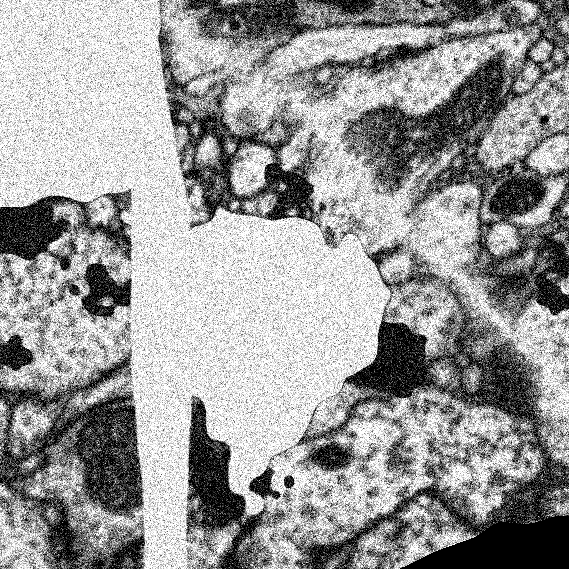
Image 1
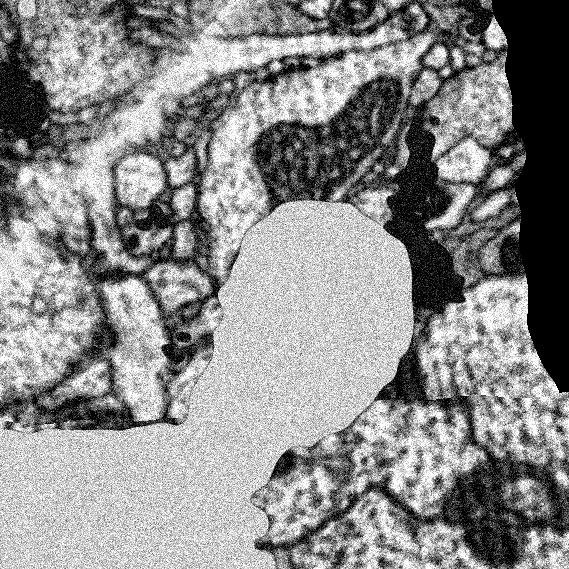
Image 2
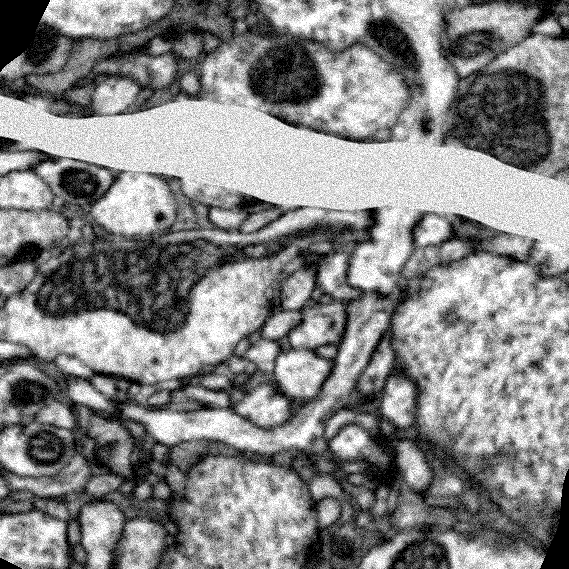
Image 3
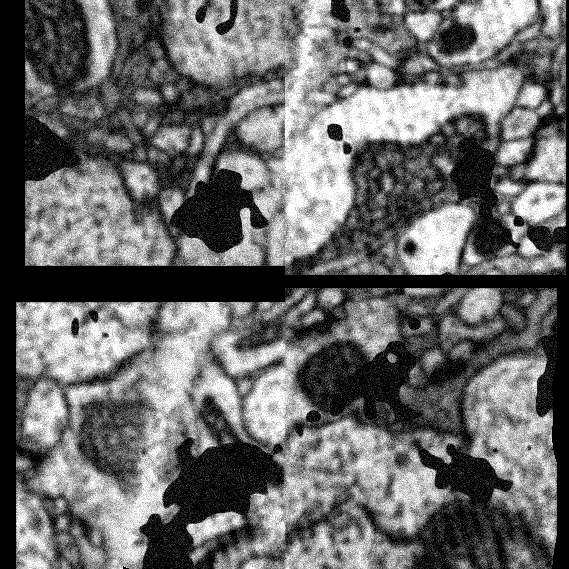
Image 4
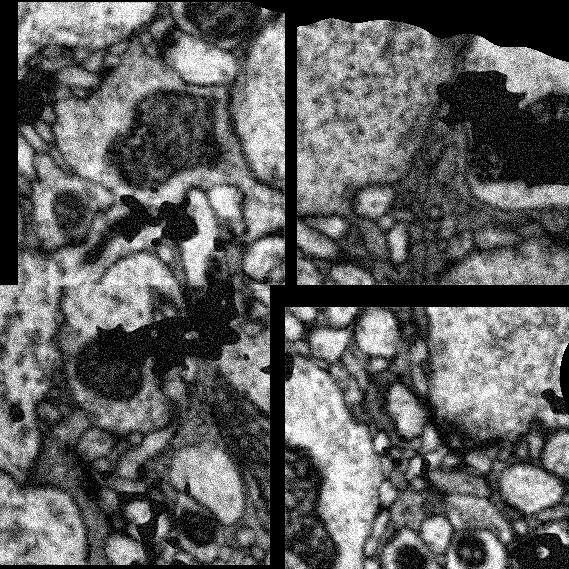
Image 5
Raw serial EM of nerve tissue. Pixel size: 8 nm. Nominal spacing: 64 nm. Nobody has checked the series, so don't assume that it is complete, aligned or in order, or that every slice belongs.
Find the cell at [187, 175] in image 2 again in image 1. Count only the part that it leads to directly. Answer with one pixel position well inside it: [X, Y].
[292, 156]

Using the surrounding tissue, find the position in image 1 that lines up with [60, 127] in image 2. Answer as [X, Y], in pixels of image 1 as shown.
[181, 98]

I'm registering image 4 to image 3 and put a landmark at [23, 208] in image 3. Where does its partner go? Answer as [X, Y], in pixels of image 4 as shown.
[536, 185]

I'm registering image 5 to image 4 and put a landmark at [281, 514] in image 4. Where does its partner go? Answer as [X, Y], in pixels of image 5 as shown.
[36, 264]

